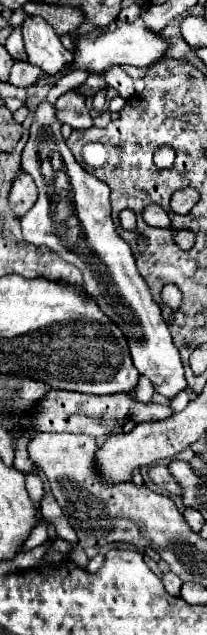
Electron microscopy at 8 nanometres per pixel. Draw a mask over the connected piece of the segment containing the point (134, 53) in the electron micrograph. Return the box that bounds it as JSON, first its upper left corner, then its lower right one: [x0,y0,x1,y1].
[48,19,166,85]

